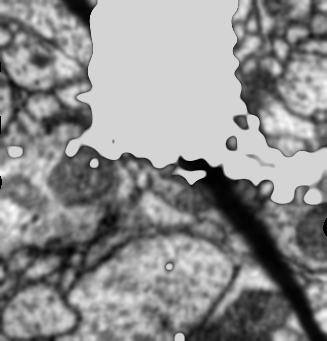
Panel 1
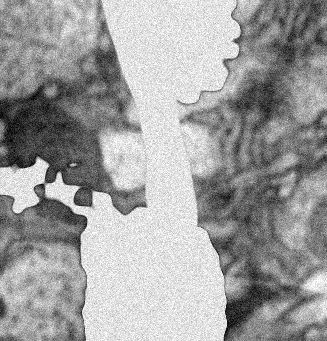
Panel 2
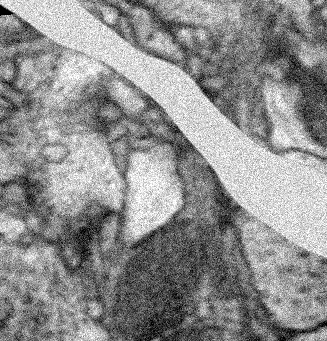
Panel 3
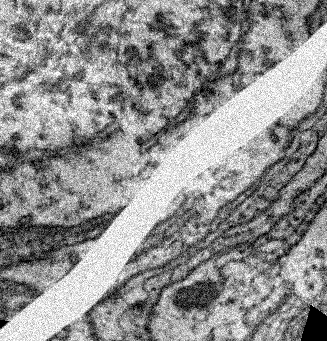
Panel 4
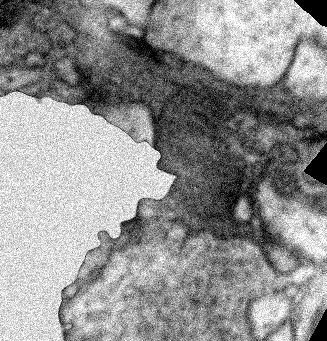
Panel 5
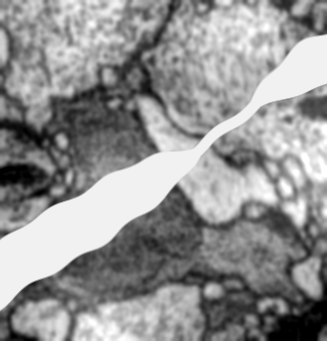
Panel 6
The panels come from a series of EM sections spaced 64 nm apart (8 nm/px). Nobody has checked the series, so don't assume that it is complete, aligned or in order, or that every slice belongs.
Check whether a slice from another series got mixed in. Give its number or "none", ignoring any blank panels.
4

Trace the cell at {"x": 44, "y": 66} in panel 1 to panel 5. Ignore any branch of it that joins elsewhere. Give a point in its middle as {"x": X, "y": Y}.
{"x": 267, "y": 312}

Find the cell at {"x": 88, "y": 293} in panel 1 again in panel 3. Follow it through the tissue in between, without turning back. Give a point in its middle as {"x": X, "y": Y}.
{"x": 306, "y": 278}

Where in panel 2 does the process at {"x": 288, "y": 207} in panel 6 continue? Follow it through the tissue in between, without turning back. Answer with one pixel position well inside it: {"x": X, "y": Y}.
{"x": 279, "y": 126}

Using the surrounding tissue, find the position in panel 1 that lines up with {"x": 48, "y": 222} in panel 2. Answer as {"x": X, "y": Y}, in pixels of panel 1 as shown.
{"x": 166, "y": 215}

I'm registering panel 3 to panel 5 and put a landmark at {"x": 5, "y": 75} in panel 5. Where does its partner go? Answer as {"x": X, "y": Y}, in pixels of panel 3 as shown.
{"x": 150, "y": 30}

